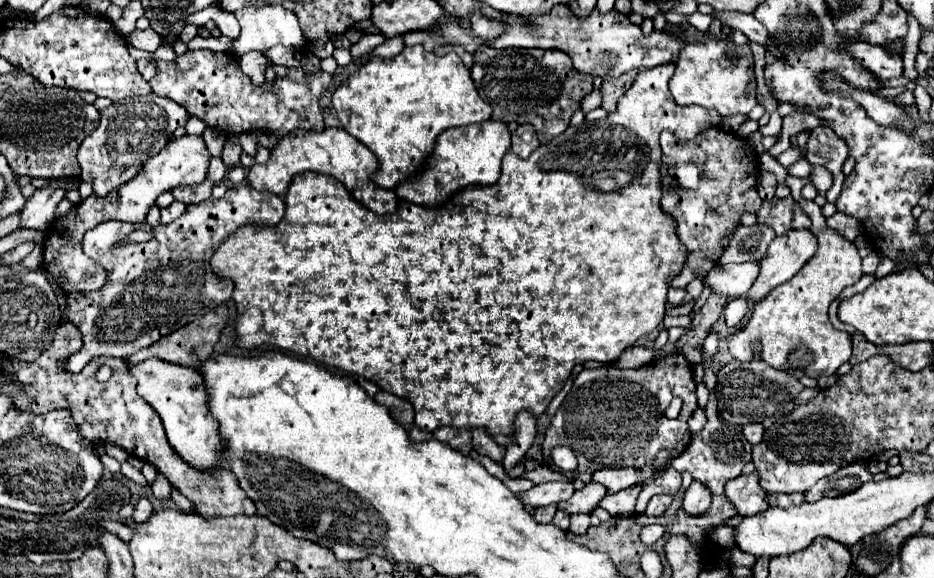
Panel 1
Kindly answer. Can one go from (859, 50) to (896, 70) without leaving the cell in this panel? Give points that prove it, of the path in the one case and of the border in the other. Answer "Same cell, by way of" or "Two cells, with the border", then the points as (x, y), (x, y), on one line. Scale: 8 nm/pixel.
Same cell, by way of (895, 68)

